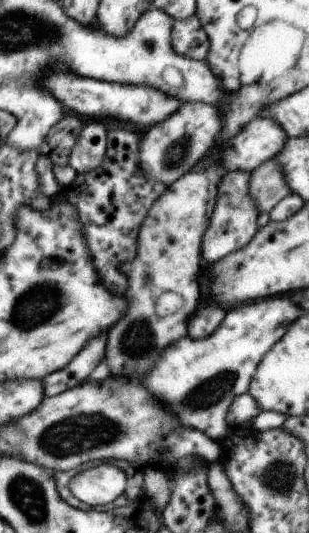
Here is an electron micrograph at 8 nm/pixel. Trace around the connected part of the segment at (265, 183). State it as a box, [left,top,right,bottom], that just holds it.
[249,158,290,214]

